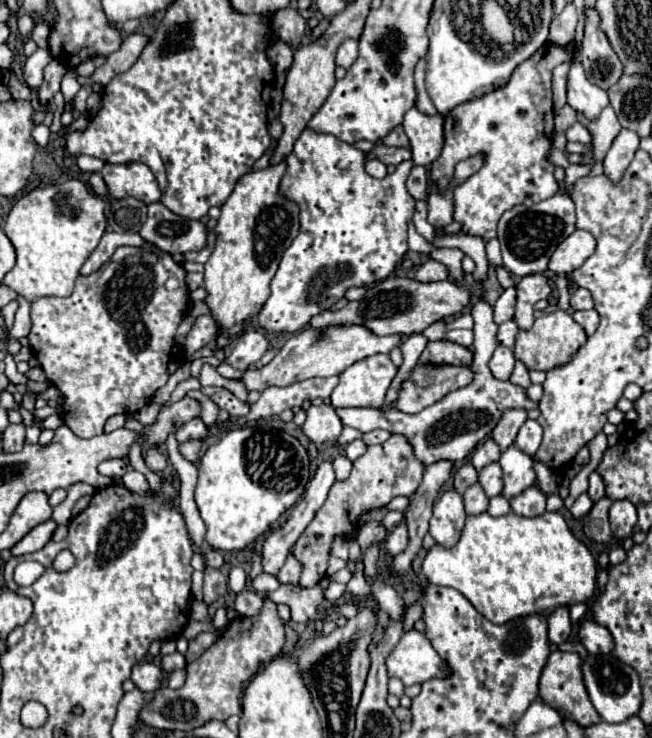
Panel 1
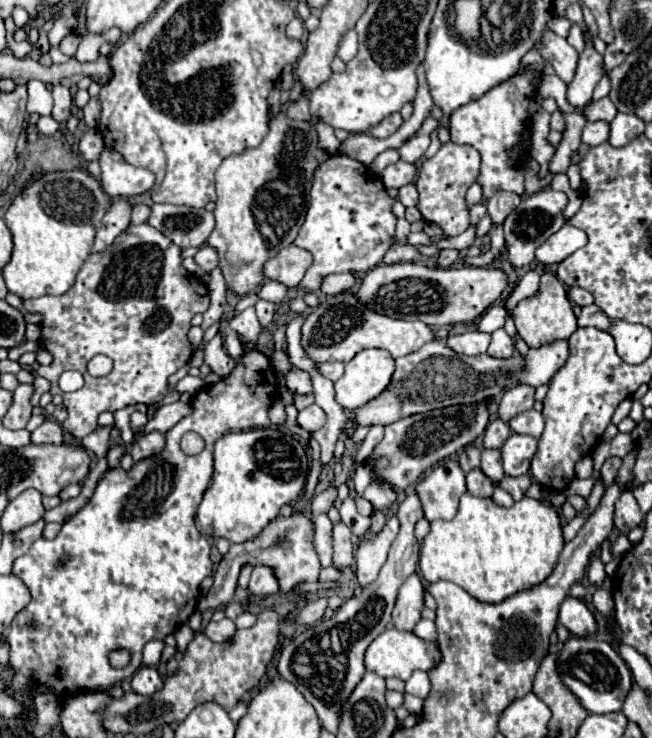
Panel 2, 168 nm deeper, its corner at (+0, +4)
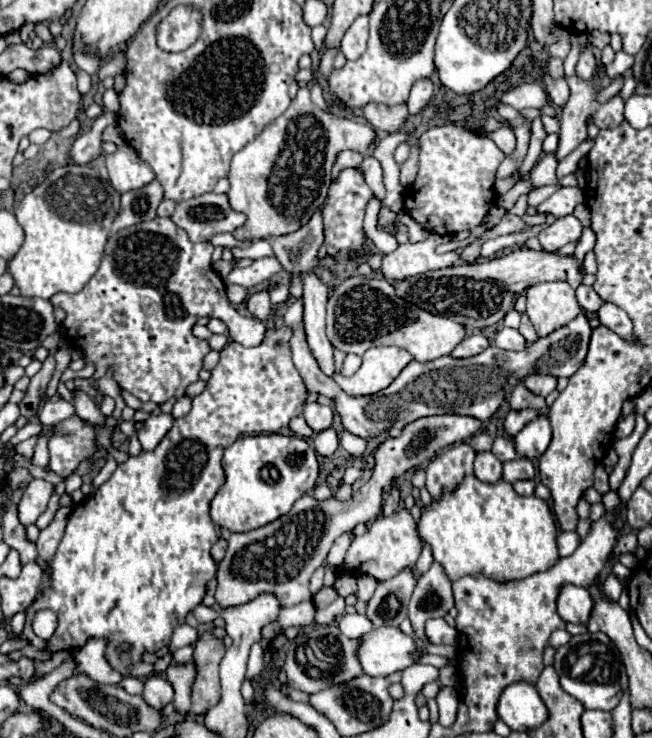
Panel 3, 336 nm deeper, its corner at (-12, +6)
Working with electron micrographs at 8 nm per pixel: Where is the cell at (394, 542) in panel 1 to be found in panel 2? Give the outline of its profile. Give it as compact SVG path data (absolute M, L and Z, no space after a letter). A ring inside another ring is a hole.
M392 516L388 518L386 526L378 534L364 536L362 542L358 544L354 560L356 560L356 578L360 586L366 586L372 580L376 580L380 568L386 562L388 550L398 534L398 528L400 528L400 522L396 516Z

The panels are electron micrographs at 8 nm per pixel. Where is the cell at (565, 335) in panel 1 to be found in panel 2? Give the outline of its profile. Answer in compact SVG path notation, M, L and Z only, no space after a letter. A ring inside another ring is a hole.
M542 274L538 292L516 304L514 322L516 322L518 334L526 340L526 344L530 348L538 348L542 344L550 344L560 338L570 338L572 332L576 332L576 328L578 328L576 316L572 312L572 304L566 296L566 288L554 274Z

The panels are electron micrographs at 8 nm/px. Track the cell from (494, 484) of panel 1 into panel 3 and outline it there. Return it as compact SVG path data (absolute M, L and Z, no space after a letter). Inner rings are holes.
M498 436L498 438L494 440L492 454L494 454L500 462L510 462L510 460L514 460L514 458L516 458L516 450L514 450L512 438L508 438L508 436Z

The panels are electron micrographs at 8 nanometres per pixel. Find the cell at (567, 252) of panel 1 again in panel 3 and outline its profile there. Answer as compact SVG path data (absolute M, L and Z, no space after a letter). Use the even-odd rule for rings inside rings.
M572 214L568 218L560 218L550 224L546 230L538 234L538 240L546 252L554 252L568 242L578 242L582 234L582 224Z

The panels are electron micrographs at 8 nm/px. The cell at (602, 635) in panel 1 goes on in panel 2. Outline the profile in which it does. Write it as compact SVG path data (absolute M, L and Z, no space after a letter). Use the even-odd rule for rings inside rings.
M568 596L558 608L558 622L570 630L574 636L594 636L596 634L596 620L594 614L588 610L586 602L580 598Z

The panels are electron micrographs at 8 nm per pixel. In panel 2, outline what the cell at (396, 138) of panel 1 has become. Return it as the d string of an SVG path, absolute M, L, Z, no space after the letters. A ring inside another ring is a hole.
M394 112L392 116L384 118L380 124L372 126L368 132L370 132L372 136L376 136L376 138L388 138L390 134L394 134L394 132L400 128L400 124L402 124L402 116L400 116L400 112Z

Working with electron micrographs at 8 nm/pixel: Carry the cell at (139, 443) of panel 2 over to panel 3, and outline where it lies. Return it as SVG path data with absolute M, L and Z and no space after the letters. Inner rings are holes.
M158 414L146 420L144 428L138 432L138 440L144 450L154 450L160 440L170 432L172 428L172 414Z

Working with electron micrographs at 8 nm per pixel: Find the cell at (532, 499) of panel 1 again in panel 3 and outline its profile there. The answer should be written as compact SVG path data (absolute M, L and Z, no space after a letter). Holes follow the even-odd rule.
M516 458L504 464L504 480L508 484L514 484L518 480L534 480L534 476L536 476L534 464L528 458Z

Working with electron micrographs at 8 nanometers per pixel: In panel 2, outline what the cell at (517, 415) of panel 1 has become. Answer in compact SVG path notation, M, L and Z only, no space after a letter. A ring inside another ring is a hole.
M532 386L510 388L500 400L500 408L498 408L500 418L508 422L512 416L516 416L524 410L530 410L534 406L534 392L536 392L536 388L532 388Z

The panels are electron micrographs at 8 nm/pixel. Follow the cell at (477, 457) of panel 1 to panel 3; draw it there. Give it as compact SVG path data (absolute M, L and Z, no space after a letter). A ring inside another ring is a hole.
M510 410L508 412L508 416L506 416L506 420L504 420L504 430L506 430L506 434L508 436L516 436L530 420L534 420L538 414L536 414L536 410L520 410L520 412L516 412L516 410Z

